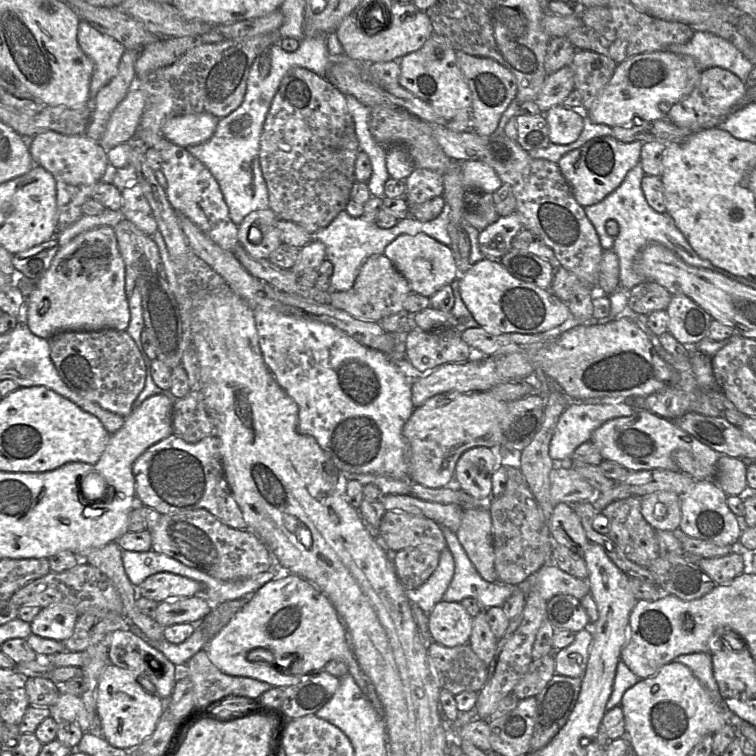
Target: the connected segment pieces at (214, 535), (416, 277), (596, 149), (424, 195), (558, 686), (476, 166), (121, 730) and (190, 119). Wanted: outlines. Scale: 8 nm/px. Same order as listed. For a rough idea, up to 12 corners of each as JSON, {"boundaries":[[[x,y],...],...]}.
{"boundaries":[[[206,509],[162,514],[152,550],[222,581],[273,565]],[[424,233],[383,254],[428,298],[459,277],[452,249]],[[606,135],[557,164],[584,208],[617,189],[643,143]],[[415,168],[405,179],[407,205],[442,196],[443,175]],[[555,674],[535,696],[530,752],[566,724],[581,678]],[[461,162],[466,190],[493,194],[503,184],[493,168]],[[108,663],[97,686],[100,734],[132,750],[165,701]],[[210,113],[174,116],[161,133],[186,148],[208,141],[218,120]]]}

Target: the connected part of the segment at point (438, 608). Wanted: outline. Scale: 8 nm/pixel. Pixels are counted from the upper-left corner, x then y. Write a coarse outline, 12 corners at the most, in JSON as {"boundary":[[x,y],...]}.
{"boundary":[[441,601],[427,614],[432,641],[469,643],[473,617]]}

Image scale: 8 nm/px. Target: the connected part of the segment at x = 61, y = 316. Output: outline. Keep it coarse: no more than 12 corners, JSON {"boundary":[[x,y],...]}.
{"boundary":[[113,227],[59,248],[28,326],[124,331],[126,265]]}

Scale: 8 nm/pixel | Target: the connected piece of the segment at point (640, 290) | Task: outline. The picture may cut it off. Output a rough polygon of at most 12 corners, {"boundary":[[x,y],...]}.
{"boundary":[[647,280],[628,292],[628,311],[666,310],[672,295]]}

